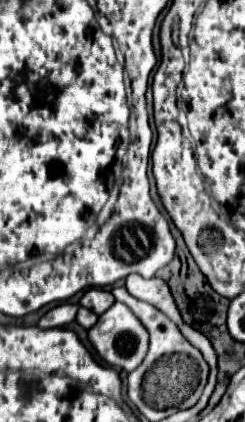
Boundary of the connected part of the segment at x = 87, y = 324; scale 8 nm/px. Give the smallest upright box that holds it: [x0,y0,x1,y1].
[76,307,98,329]

